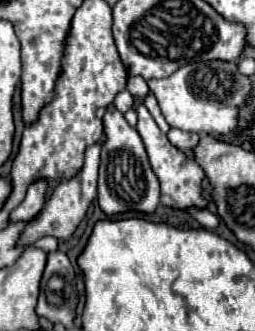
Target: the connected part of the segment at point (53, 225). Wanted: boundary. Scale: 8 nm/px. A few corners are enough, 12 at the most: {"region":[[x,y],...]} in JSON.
{"region":[[102,143],[84,167],[54,187],[18,245],[68,239],[96,199]]}

